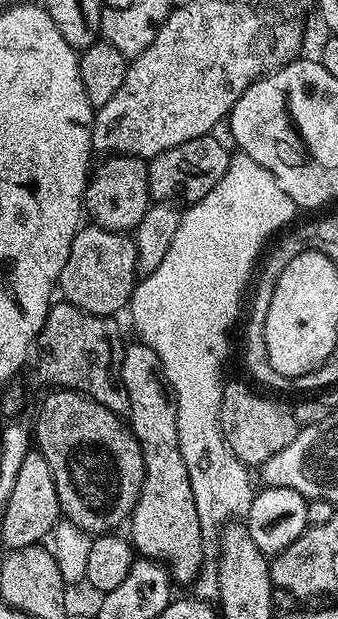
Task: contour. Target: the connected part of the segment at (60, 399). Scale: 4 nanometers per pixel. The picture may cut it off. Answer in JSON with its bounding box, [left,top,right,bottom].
[33,388,143,534]

